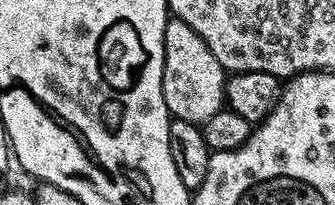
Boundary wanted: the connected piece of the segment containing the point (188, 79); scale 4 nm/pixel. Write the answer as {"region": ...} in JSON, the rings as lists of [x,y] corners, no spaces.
{"region":[[[170,18],[163,38],[163,102],[167,102],[170,117],[204,126],[216,112],[226,107],[225,81],[227,73],[219,66],[219,58],[207,50],[207,42],[182,20]]]}

